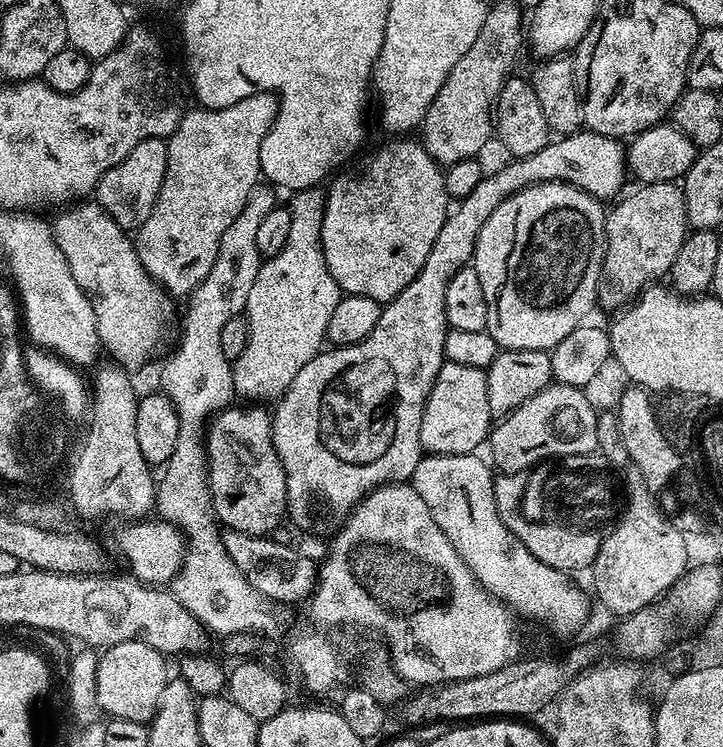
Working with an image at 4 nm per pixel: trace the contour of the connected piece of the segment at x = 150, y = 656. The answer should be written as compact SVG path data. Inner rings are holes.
M118 642L103 649L98 668L98 706L101 713L126 722L148 724L162 702L162 690L170 679L169 661L146 642ZM109 712L109 713L108 713Z

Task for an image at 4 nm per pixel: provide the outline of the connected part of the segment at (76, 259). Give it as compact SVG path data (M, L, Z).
M76 202L65 207L51 221L52 239L62 250L66 262L70 266L70 274L74 274L74 282L82 286L88 296L90 306L94 306L94 318L98 338L105 353L109 352L111 359L125 369L132 370L135 364L144 364L160 348L164 335L168 332L168 323L172 320L173 297L165 292L164 287L155 280L142 266L136 253L133 237L125 229L110 218L103 208L95 202Z

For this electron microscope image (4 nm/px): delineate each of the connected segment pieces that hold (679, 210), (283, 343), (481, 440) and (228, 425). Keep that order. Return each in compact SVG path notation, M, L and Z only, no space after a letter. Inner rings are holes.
M667 180L640 184L637 189L617 199L604 217L604 261L596 291L596 303L601 309L623 309L645 288L655 285L659 276L667 277L689 227L684 190L679 183Z
M305 190L295 193L291 198L290 242L286 242L277 256L267 257L260 265L258 278L254 278L254 287L250 289L250 298L244 307L248 318L246 350L242 350L240 357L232 361L236 396L245 396L248 399L245 401L248 402L272 402L284 395L290 382L294 382L294 374L298 374L298 370L302 370L302 366L306 366L306 362L310 362L310 358L317 356L325 347L330 318L342 295L338 282L334 282L326 266L320 245L325 193L320 190Z
M444 363L438 370L434 386L428 395L428 401L422 414L422 430L420 431L420 446L425 453L433 456L466 456L477 451L479 444L483 445L490 435L494 417L490 410L490 398L486 398L487 371L474 366L458 366Z
M229 406L223 412L217 412L206 428L208 493L212 495L212 510L225 529L233 528L251 536L267 536L275 533L280 523L285 523L288 511L286 474L272 437L272 412L264 406L236 407Z

